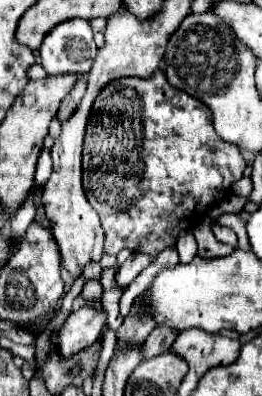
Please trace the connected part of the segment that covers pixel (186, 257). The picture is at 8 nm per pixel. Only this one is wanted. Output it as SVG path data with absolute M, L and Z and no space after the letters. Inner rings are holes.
M191 231L179 235L177 251L179 251L179 259L181 259L183 263L189 263L189 261L197 255L197 243L195 243L195 237L193 237Z

